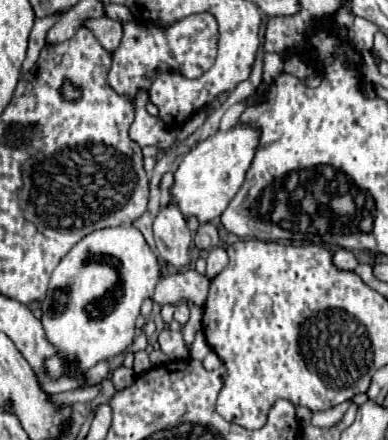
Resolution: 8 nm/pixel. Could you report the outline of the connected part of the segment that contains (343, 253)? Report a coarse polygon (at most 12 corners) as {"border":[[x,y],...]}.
{"border":[[339,248],[333,252],[333,264],[339,270],[357,266],[353,252]]}

